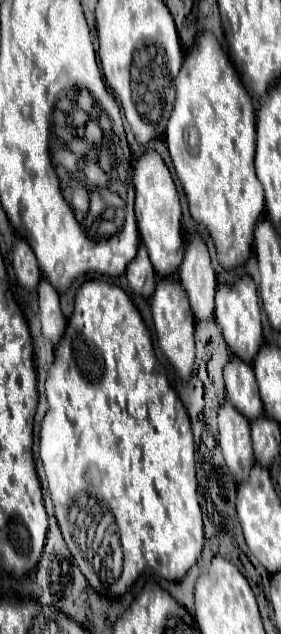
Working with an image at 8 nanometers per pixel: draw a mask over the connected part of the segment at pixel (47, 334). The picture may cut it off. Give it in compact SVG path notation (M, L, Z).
M44 278L38 286L38 316L40 316L44 338L48 338L56 346L66 330L66 320L60 312L58 292Z

